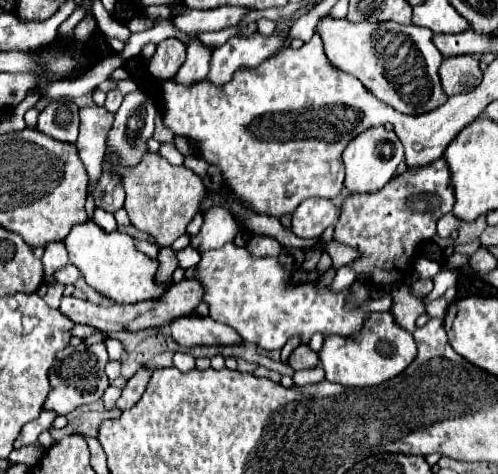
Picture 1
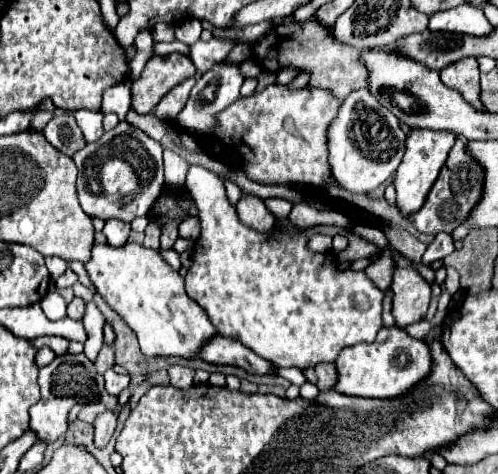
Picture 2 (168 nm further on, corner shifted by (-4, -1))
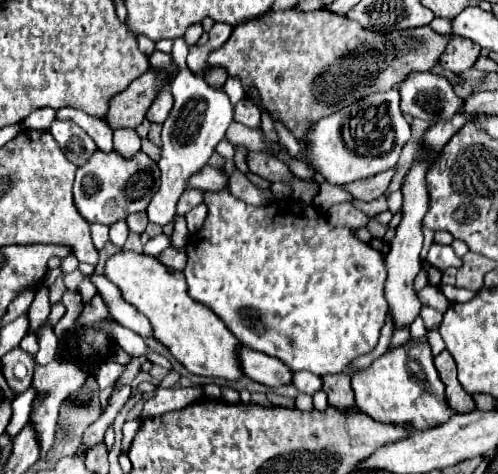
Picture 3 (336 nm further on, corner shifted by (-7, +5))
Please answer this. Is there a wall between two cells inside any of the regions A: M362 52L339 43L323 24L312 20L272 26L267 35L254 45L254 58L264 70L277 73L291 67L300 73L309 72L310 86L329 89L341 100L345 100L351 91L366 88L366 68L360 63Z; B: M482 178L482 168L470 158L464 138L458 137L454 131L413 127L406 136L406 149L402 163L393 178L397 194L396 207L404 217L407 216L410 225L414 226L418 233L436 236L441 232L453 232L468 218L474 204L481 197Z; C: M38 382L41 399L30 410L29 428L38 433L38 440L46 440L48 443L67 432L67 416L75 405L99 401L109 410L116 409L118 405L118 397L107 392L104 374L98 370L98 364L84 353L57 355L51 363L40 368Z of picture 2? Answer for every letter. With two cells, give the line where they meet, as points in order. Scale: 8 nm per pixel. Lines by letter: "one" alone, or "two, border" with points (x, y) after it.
A: one
B: two, border (458, 137), (448, 150), (447, 158), (421, 205), (418, 209), (406, 215)
C: one

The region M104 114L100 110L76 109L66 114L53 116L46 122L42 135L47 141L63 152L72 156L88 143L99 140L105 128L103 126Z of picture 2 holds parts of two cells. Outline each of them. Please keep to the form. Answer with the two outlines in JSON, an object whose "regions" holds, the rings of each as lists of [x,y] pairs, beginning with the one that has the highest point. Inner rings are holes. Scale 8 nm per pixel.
{"regions":[[[[76,109],[71,112],[83,132],[86,144],[99,140],[106,132],[103,126],[104,114],[100,110]]],[[[67,111],[66,114],[59,114],[59,116],[53,116],[44,125],[42,135],[47,138],[47,141],[55,149],[63,152],[64,155],[72,156],[86,145],[83,132],[81,132],[71,111]]]]}

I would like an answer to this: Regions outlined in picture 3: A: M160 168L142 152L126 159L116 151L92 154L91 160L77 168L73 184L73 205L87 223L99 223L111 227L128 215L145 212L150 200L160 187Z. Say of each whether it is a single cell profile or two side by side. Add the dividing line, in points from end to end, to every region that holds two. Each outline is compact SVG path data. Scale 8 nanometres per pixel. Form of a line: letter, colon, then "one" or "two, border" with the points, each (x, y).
A: one

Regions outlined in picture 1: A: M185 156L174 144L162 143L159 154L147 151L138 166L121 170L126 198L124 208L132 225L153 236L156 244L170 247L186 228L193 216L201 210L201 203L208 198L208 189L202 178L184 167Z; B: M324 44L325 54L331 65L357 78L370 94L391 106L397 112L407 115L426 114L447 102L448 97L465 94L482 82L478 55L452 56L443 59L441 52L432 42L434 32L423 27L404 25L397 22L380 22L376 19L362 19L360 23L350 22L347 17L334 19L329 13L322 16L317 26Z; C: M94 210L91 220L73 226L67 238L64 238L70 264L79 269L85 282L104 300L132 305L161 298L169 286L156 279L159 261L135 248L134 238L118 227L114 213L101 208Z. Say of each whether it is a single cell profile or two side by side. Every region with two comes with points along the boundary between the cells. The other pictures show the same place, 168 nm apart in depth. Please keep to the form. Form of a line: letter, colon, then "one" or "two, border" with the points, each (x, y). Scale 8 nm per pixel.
A: two, border (159, 154), (173, 165), (183, 165)
B: two, border (444, 59), (438, 67), (437, 73), (441, 89), (448, 96)
C: two, border (91, 219), (108, 231), (118, 228)

